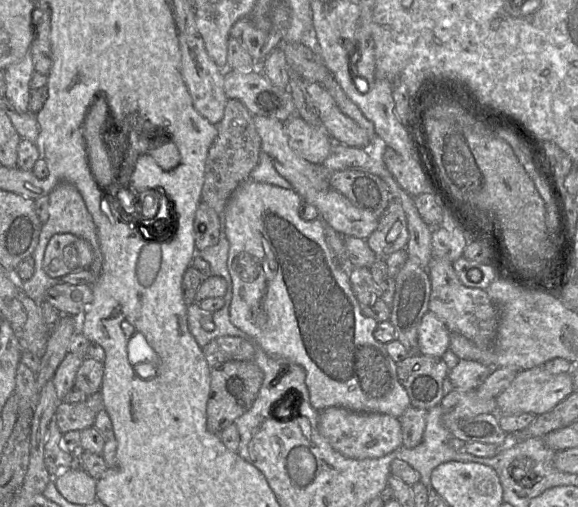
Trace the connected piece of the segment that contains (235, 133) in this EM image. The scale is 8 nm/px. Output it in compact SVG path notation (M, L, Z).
M238 99L227 100L224 116L216 126L218 133L208 152L201 201L221 214L235 189L250 179L261 153L261 139L255 128L254 115Z

